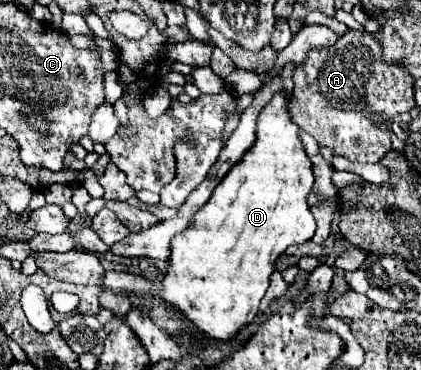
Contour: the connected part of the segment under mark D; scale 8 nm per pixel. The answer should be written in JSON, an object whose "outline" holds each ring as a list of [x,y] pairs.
{"outline":[[[276,92],[260,112],[252,148],[216,186],[206,206],[196,212],[194,224],[172,240],[172,264],[162,284],[152,284],[143,276],[106,270],[102,286],[152,292],[178,306],[208,336],[220,340],[234,338],[244,324],[252,322],[268,290],[276,258],[290,244],[308,242],[316,230],[306,202],[314,184],[312,162],[300,140],[300,128],[290,118],[290,102],[292,94]]]}

